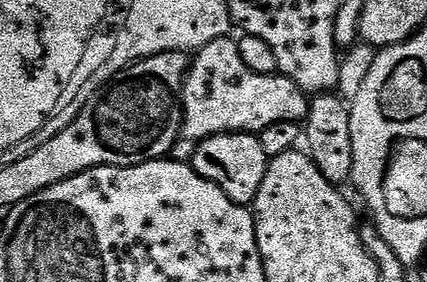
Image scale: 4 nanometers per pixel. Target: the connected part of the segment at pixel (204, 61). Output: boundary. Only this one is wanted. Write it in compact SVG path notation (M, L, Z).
M234 37L218 38L205 44L190 59L187 67L187 77L183 79L183 128L182 140L176 142L173 158L176 162L190 163L195 154L196 144L218 134L254 134L256 136L269 124L282 122L302 123L307 117L309 95L293 80L289 80L278 72L274 74L258 74L245 68L245 60L241 60L238 41Z

